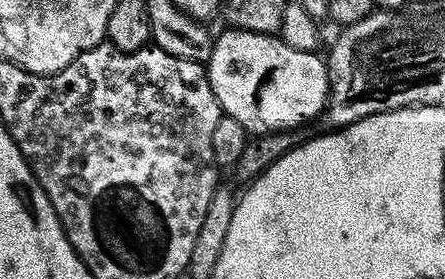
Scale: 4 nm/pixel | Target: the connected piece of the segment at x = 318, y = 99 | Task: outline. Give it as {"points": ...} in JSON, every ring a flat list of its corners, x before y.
{"points":[[238,28,225,30,213,41,213,49,207,61,211,90,219,102,224,115,235,118,250,134,266,132,287,132,297,130,300,124,322,115,329,102,329,69,317,52,304,52,287,46,276,35,264,36]]}

